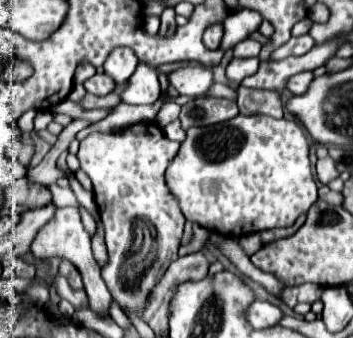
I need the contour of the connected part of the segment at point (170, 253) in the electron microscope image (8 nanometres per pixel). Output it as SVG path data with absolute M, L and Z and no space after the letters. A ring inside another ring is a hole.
M135 124L121 130L119 134L89 134L85 140L81 140L81 148L77 152L81 170L93 182L95 202L99 206L99 214L105 224L109 262L101 270L103 280L113 300L121 306L121 310L133 312L141 320L143 320L143 310L147 308L147 302L151 302L151 290L155 290L155 282L159 282L159 278L163 278L163 270L167 270L167 266L175 258L179 258L177 248L183 234L185 216L179 210L179 204L169 192L163 178L167 166L177 156L177 150L179 150L179 142L171 142L163 134L163 130L157 128L155 124Z

